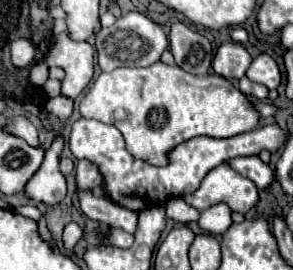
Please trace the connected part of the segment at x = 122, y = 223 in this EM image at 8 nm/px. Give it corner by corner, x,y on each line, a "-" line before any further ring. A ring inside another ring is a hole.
81,189
77,193
79,193
81,209
89,219
99,221
105,227
121,227
127,233
135,233
135,229
137,229
137,213
135,211
129,211
129,209
113,203
107,197
97,197
89,189

